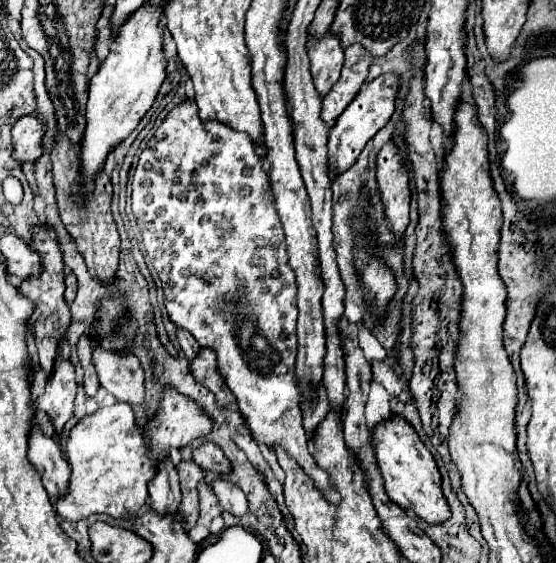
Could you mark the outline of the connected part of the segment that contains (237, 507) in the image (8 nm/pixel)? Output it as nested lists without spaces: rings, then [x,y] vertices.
[[[215,477],[211,487],[213,487],[213,491],[225,511],[229,511],[233,515],[245,515],[247,499],[235,483],[231,483],[227,477]]]

